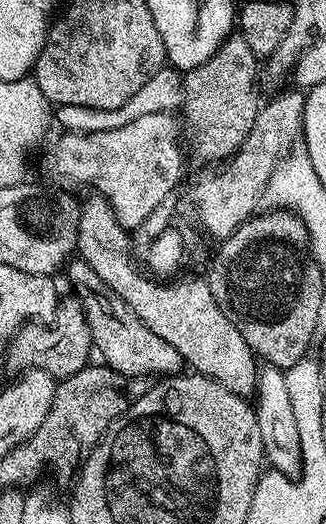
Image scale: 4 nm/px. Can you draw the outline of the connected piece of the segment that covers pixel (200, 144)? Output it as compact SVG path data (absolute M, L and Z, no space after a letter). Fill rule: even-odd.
M231 34L210 58L200 66L188 70L182 76L182 107L181 119L194 128L194 152L206 162L225 162L237 152L238 147L248 138L252 130L252 122L256 122L256 114L260 107L258 92L254 89L254 79L260 76L259 57L252 54L248 42L244 42L241 34Z

